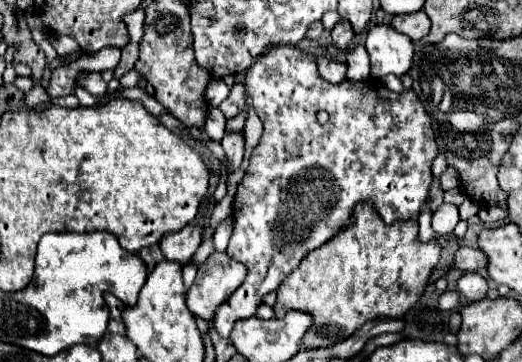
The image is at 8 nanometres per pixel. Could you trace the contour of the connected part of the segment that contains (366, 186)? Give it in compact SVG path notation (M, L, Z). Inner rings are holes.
M286 45L272 47L268 53L260 55L250 71L246 71L244 83L252 95L264 133L252 149L248 169L244 179L238 183L234 199L234 231L226 253L246 265L248 277L216 309L212 327L224 339L228 339L232 325L238 319L256 315L262 295L276 291L310 251L348 227L358 203L372 203L374 211L386 225L418 219L422 205L430 197L430 167L438 155L430 117L412 89L394 93L374 77L360 83L352 83L348 79L342 83L328 83L318 75L314 55ZM320 109L330 113L326 125L316 121L316 113Z

